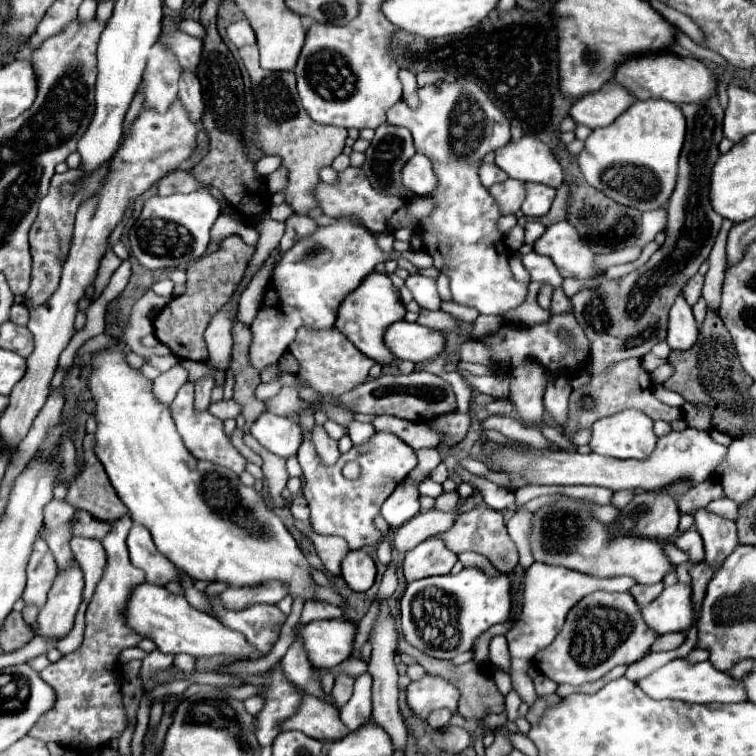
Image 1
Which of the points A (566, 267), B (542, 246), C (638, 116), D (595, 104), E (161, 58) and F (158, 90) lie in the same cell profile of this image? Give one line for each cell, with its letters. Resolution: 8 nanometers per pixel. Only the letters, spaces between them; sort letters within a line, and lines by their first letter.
A B
C
D
E F

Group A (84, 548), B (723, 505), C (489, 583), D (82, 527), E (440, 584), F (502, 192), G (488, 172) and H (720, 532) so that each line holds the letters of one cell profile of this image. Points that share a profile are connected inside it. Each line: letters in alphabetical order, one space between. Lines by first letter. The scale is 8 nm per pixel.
A
B
C E
D
F
G
H

